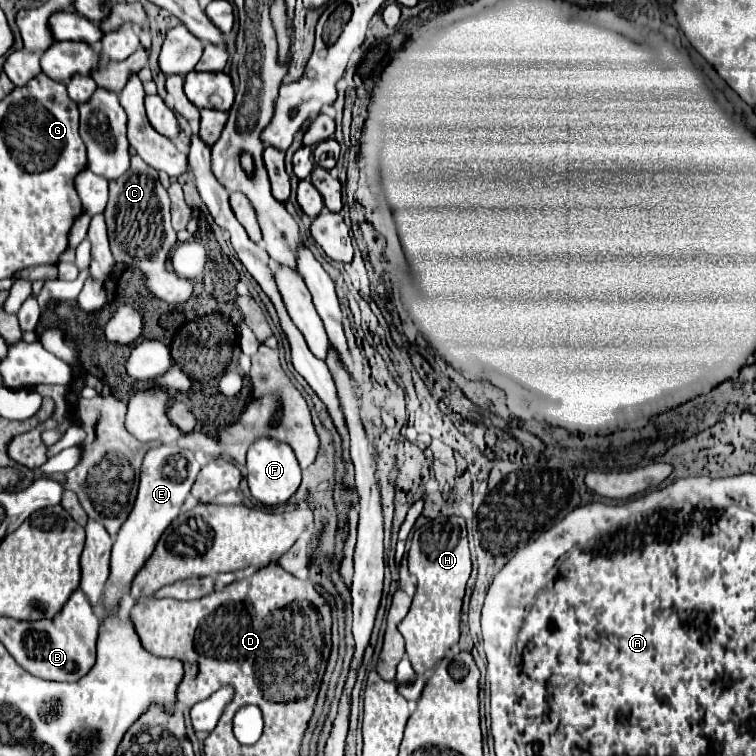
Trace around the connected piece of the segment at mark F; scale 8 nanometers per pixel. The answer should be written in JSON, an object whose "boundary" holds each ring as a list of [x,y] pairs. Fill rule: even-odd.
{"boundary":[[[259,437],[255,443],[251,443],[247,451],[247,469],[249,469],[247,481],[251,495],[263,505],[285,503],[301,483],[301,469],[293,449],[287,443],[279,443],[273,437]]]}

